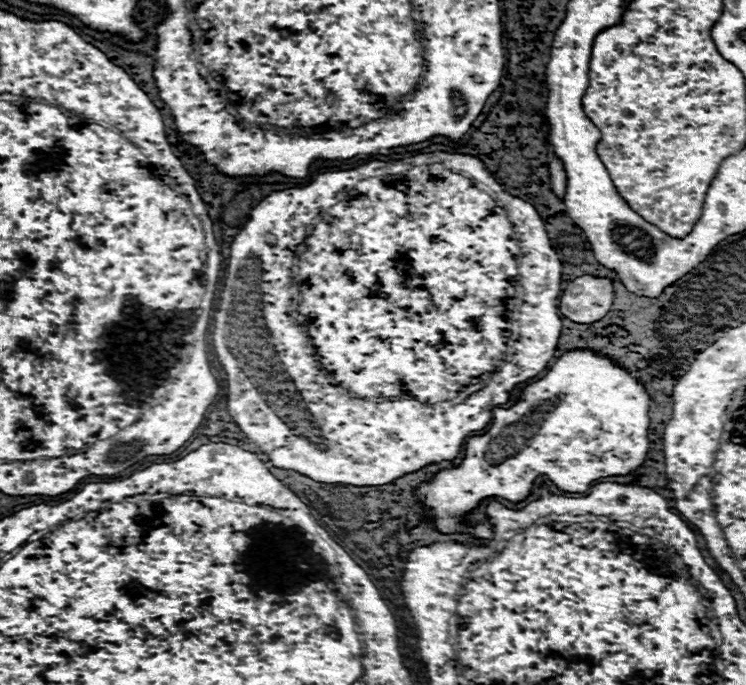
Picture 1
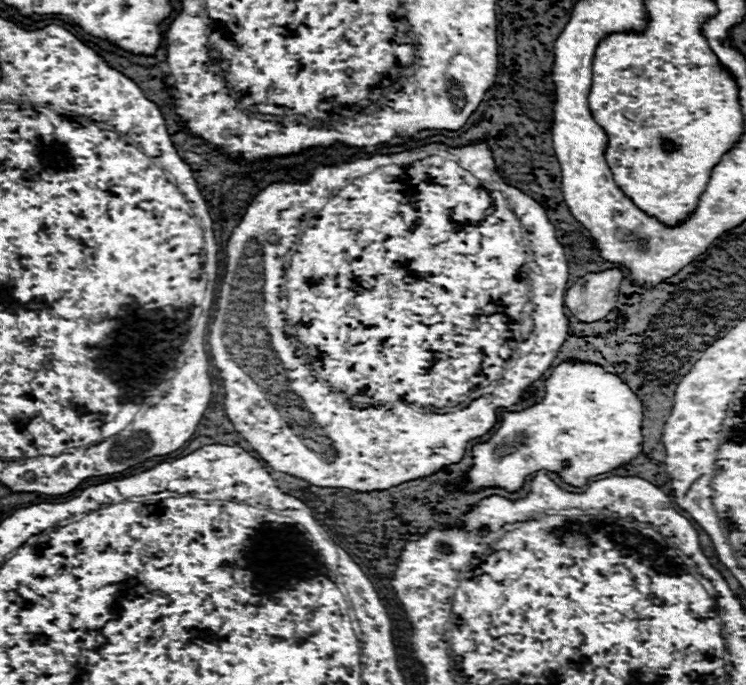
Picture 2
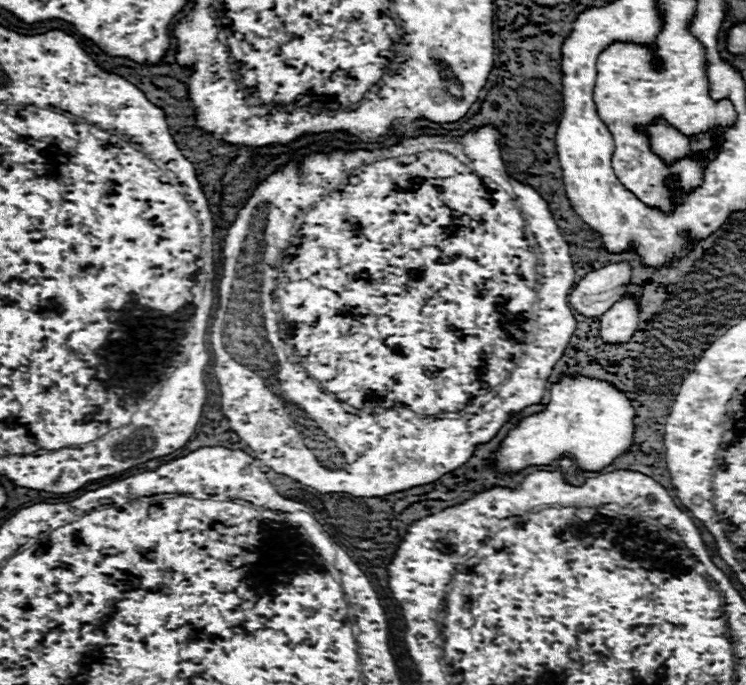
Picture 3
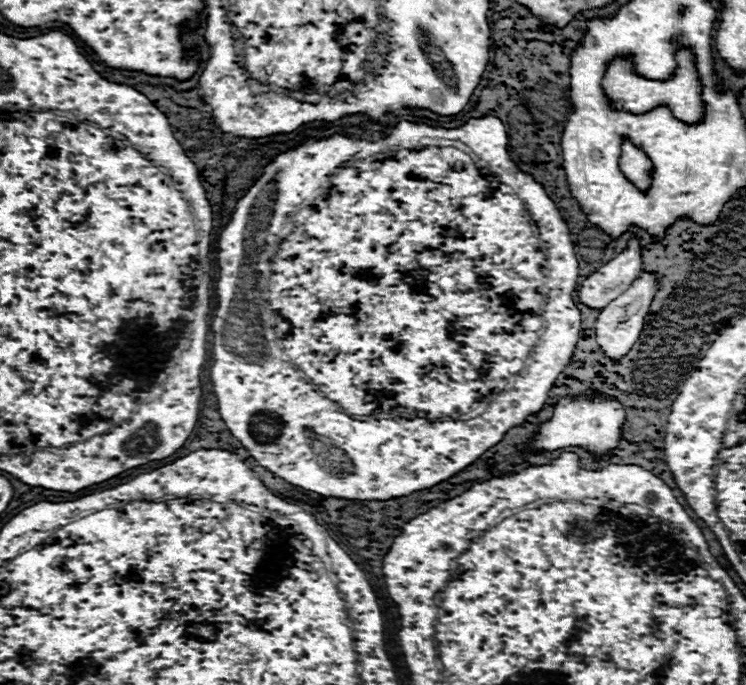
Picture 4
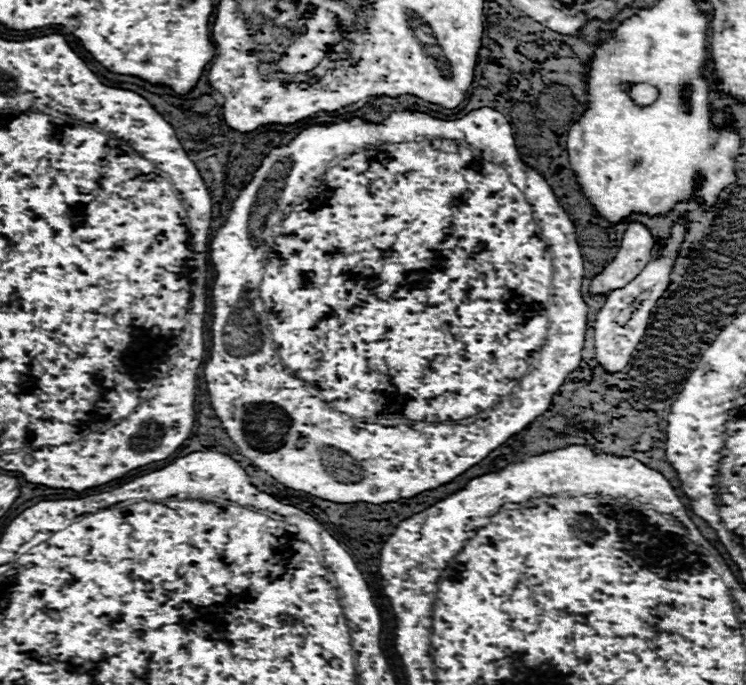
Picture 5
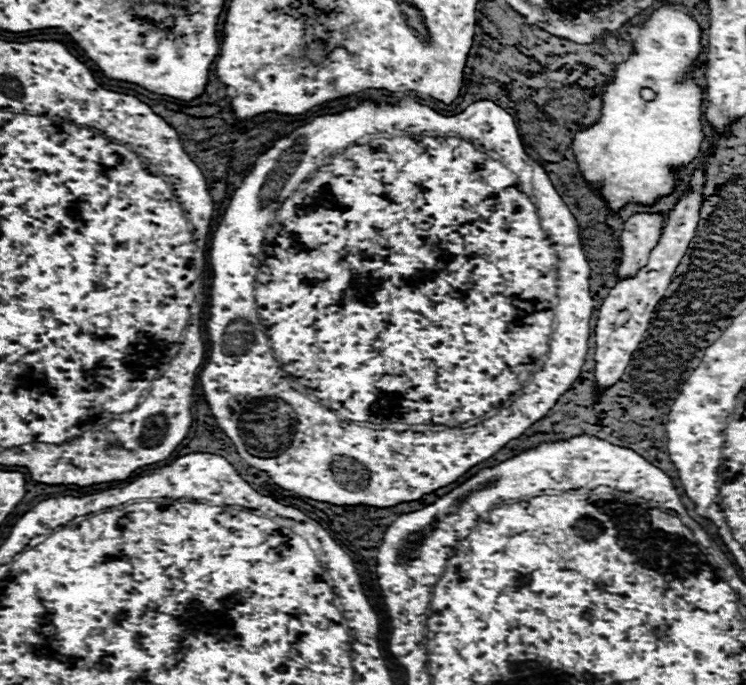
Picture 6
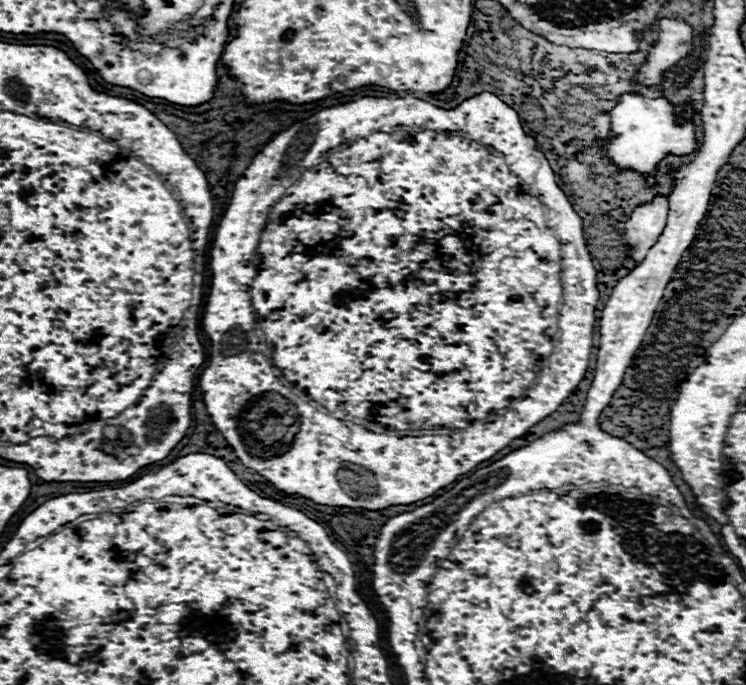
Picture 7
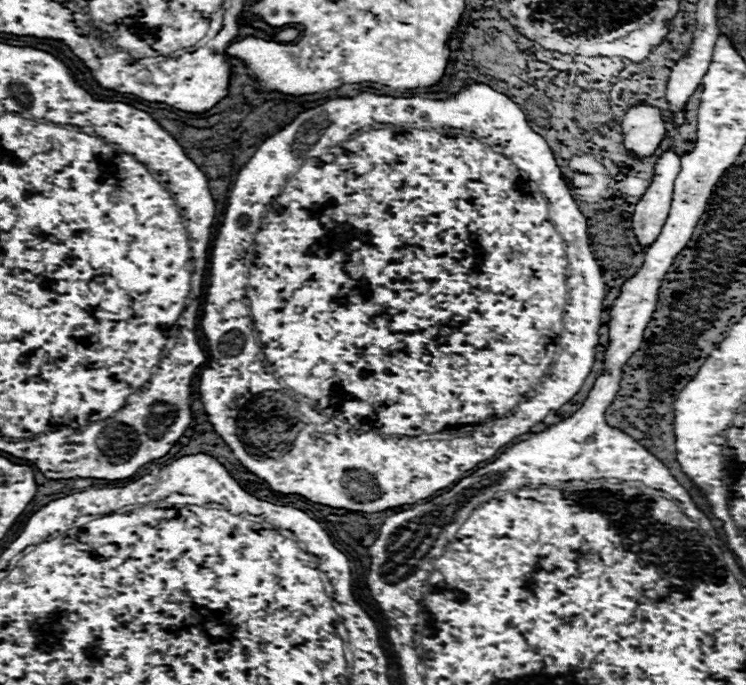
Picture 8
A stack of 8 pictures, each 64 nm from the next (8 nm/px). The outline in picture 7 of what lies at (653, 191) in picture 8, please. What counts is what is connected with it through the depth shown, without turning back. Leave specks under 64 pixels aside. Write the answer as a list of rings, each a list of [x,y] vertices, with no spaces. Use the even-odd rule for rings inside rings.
[[[654,198],[654,202],[638,206],[628,222],[624,224],[624,240],[628,246],[628,256],[636,262],[636,266],[646,258],[650,246],[658,242],[658,236],[662,234],[666,226],[668,216],[668,200],[666,198]]]

